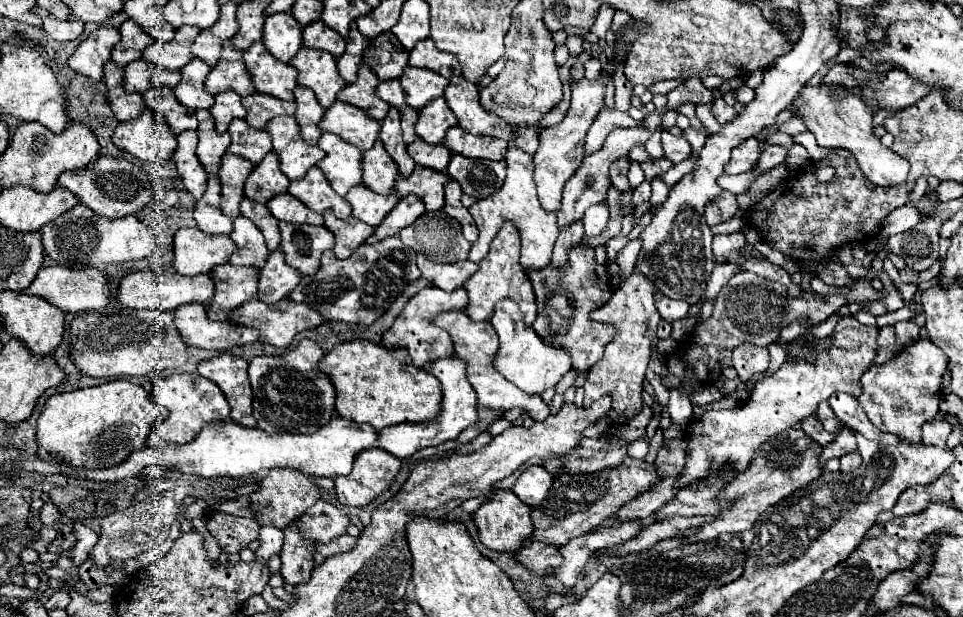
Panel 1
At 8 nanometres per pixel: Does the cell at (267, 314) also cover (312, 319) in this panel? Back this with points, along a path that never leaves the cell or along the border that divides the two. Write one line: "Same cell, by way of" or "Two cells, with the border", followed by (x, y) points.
Same cell, by way of (287, 318), (300, 310)

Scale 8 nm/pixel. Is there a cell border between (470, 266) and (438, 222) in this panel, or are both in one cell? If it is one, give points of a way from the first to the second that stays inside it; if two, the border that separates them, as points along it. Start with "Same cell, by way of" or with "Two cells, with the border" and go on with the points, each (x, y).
Two cells, with the border (417, 254), (425, 255), (426, 259), (430, 259), (430, 261), (435, 261), (436, 263), (456, 263), (456, 261), (463, 261), (468, 258)

